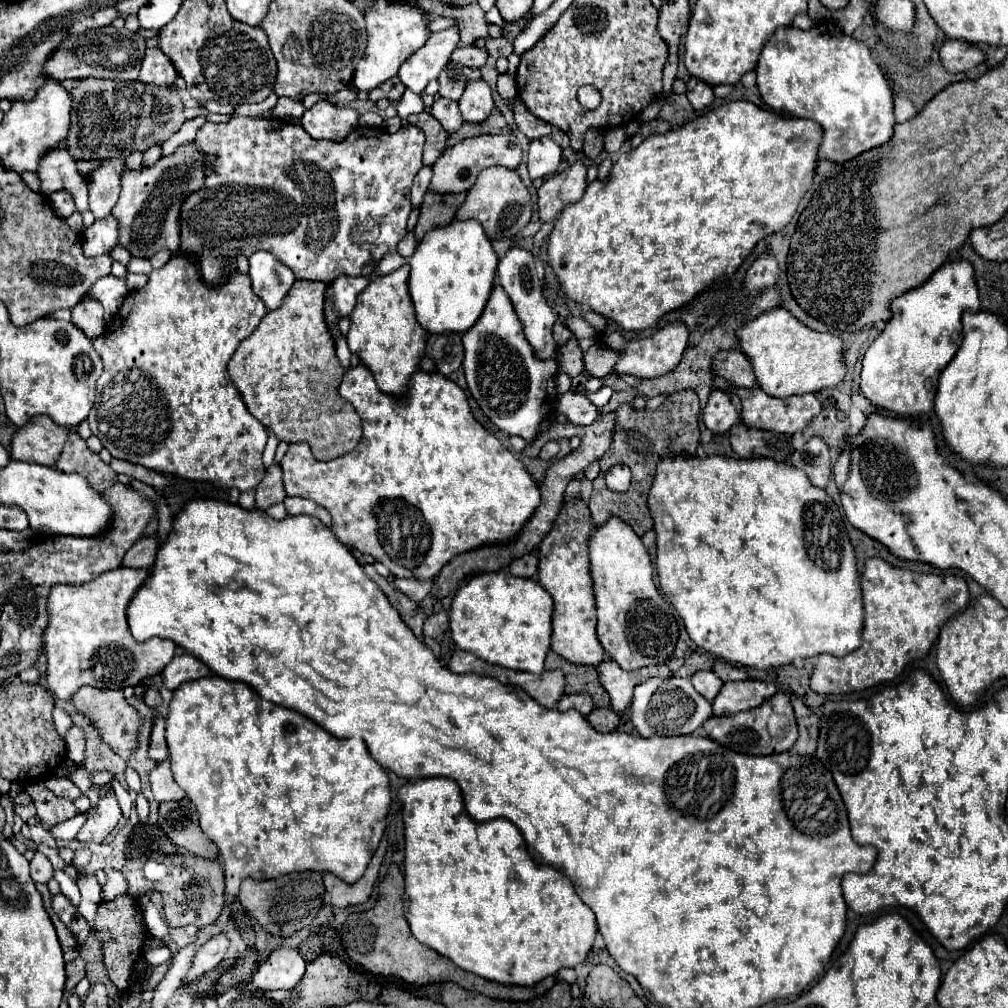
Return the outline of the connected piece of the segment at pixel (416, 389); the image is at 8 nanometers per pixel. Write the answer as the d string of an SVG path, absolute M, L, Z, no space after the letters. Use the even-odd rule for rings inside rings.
M357 365L345 371L339 395L353 403L361 417L363 437L357 449L345 453L345 457L319 463L311 455L309 445L289 445L281 461L285 491L291 497L311 499L325 507L333 519L331 531L339 541L375 557L375 561L389 567L391 575L431 579L459 553L485 543L513 539L537 509L541 501L537 483L529 477L523 463L479 425L469 409L467 395L451 379L417 369L409 379L405 399L397 399L381 393L373 373L365 365Z

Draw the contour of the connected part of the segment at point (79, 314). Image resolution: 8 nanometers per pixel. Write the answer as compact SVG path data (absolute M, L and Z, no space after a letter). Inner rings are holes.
M91 297L81 299L75 307L73 307L73 319L75 325L79 325L81 329L85 329L87 337L99 337L103 333L105 321L103 321L103 309L101 309L101 301L93 301Z

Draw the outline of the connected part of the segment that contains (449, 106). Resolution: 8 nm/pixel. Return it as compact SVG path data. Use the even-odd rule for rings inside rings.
M443 97L435 99L435 103L431 107L431 115L443 125L443 129L447 133L457 131L461 127L461 123L463 123L457 101L449 101L449 99L443 99Z

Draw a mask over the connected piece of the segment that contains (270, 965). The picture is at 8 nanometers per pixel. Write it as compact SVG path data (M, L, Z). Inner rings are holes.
M279 945L257 969L247 989L259 989L259 991L293 989L303 977L303 973L305 973L305 961L299 955L299 951L289 945Z

